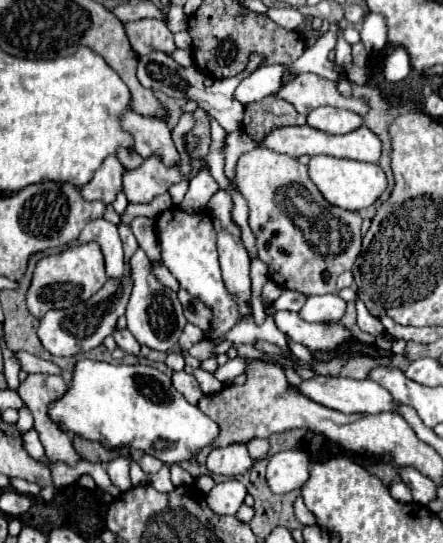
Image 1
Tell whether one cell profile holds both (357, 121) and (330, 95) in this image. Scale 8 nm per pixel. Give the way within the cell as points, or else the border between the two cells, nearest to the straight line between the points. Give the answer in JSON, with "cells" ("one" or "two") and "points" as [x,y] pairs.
{"cells":"two","points":[[307,116],[310,111],[323,106],[352,110],[354,113],[359,113],[363,116]]}

